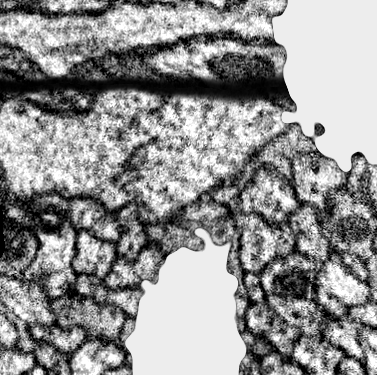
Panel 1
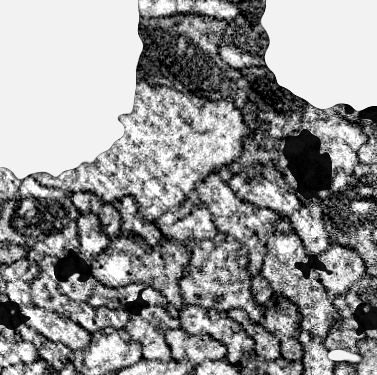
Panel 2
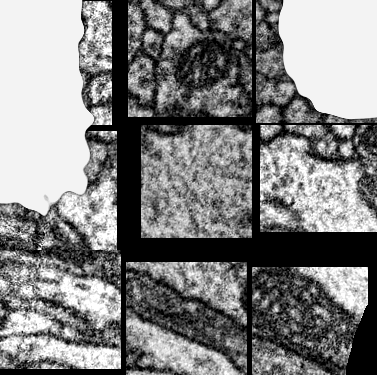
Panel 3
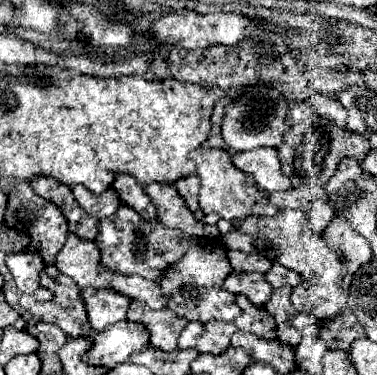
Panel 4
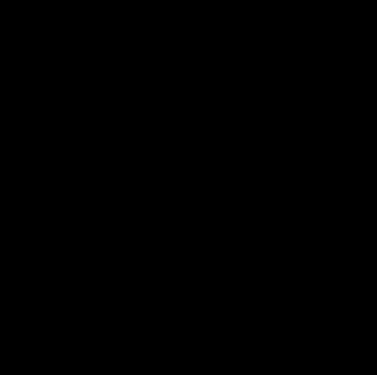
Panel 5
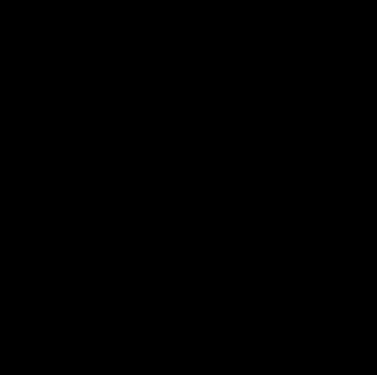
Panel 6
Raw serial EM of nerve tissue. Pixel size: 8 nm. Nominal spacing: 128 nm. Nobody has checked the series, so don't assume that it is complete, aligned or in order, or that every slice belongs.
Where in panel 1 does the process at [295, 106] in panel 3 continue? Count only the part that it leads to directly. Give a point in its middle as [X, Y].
[93, 256]

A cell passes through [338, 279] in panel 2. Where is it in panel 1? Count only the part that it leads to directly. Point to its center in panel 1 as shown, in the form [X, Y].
[339, 290]

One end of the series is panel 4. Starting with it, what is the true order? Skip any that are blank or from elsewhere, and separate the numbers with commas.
4, 2, 1, 3

